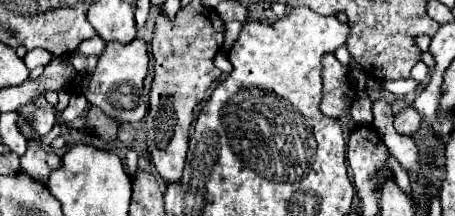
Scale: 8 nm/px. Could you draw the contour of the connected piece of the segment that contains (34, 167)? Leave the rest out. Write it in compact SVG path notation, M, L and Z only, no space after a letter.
M30 139L28 151L20 157L20 165L22 165L22 173L26 173L28 177L48 183L50 171L62 167L62 157L56 155L54 151L46 151L38 139Z

